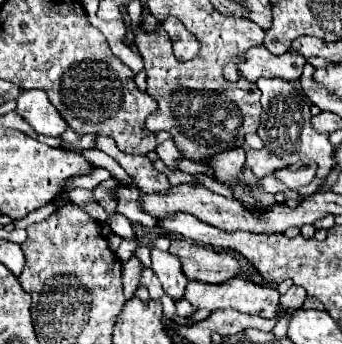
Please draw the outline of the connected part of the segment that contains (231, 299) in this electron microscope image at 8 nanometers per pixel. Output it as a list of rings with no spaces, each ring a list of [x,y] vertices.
[[[233,277],[231,281],[219,283],[219,285],[211,285],[211,283],[203,283],[203,281],[189,281],[185,287],[185,299],[195,307],[195,309],[237,309],[241,313],[249,313],[249,315],[259,315],[259,317],[267,317],[273,319],[279,311],[279,291],[275,285],[257,285],[253,281],[247,281],[243,277]]]

